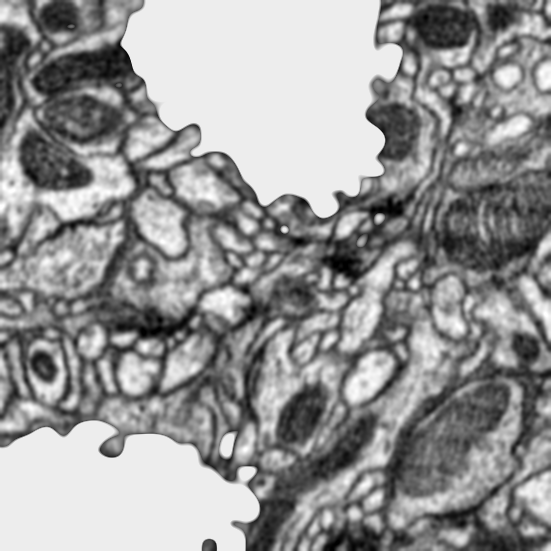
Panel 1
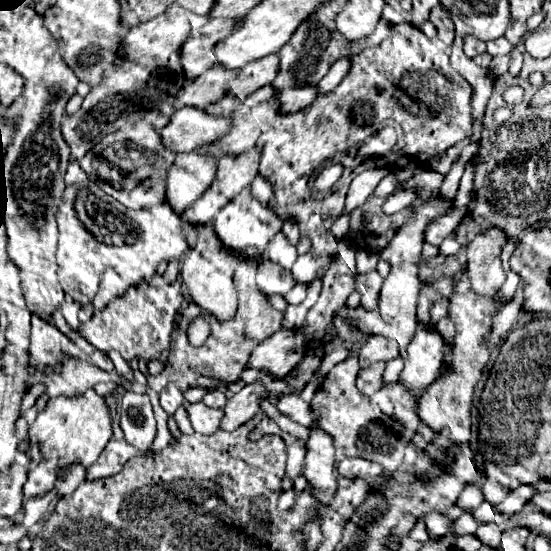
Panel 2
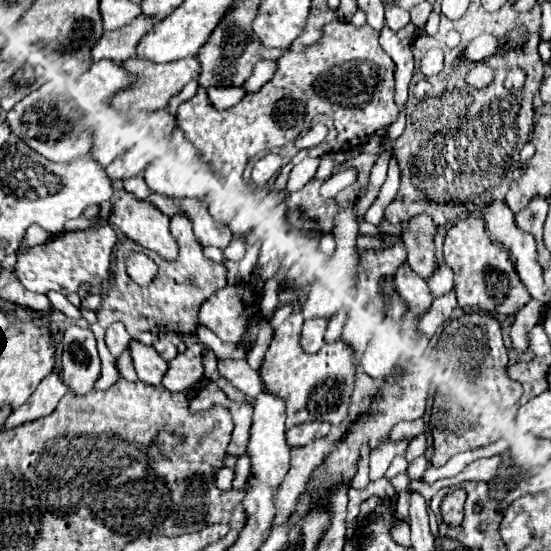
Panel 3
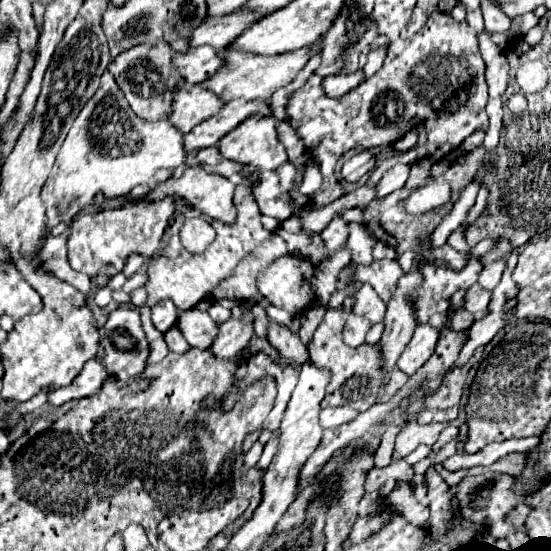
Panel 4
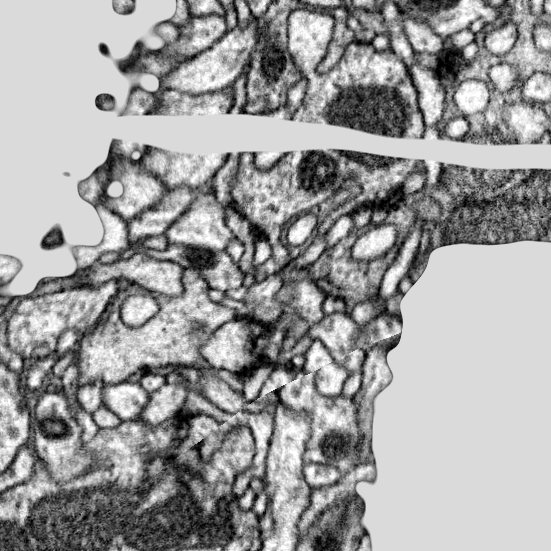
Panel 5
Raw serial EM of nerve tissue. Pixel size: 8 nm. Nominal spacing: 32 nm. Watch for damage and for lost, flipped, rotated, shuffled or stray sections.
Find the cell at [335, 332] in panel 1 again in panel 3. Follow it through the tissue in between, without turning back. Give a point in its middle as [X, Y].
[336, 327]

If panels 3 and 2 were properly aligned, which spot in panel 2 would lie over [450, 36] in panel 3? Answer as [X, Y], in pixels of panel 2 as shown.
[534, 75]

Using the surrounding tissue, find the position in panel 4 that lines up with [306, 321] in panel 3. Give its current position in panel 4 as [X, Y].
[353, 316]

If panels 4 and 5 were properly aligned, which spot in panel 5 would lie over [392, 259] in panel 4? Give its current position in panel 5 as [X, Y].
[343, 313]

